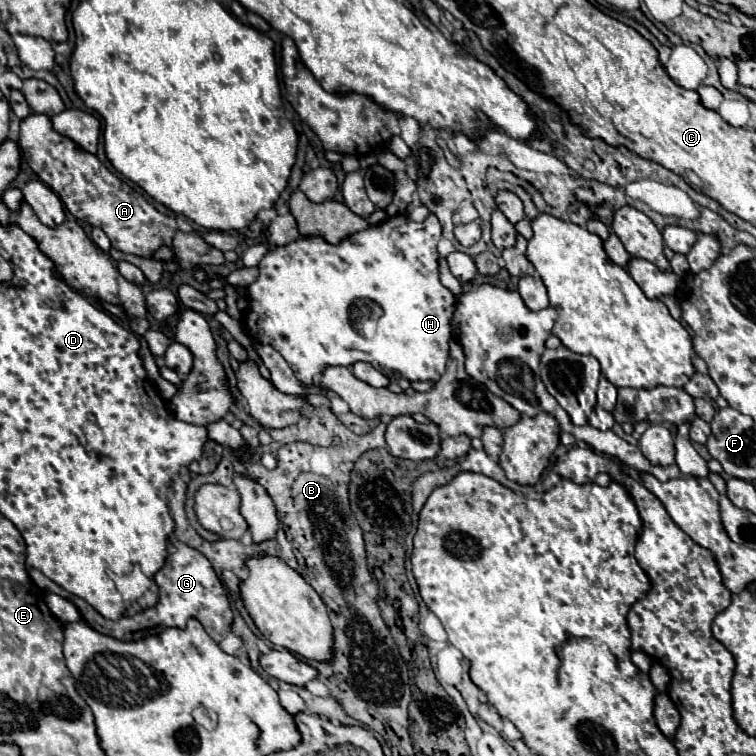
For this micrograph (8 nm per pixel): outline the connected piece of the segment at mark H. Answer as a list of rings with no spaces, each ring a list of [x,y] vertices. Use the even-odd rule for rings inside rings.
[[[395,215],[375,227],[367,227],[359,233],[349,235],[339,245],[331,245],[319,237],[299,237],[285,247],[275,247],[261,259],[259,277],[249,287],[251,309],[245,319],[245,327],[257,343],[275,347],[303,385],[311,385],[327,365],[351,367],[357,361],[371,363],[391,381],[409,379],[437,383],[449,359],[449,341],[453,331],[451,315],[457,303],[455,295],[439,281],[439,239],[441,223],[439,219],[435,219],[435,215],[429,215],[421,223],[415,223],[405,215]],[[367,301],[373,301],[383,309],[383,315],[379,317],[381,347],[377,343],[377,337],[363,337],[351,323],[363,321],[367,317]],[[363,305],[365,315],[361,311]],[[355,309],[359,311],[357,317],[353,313]]]

